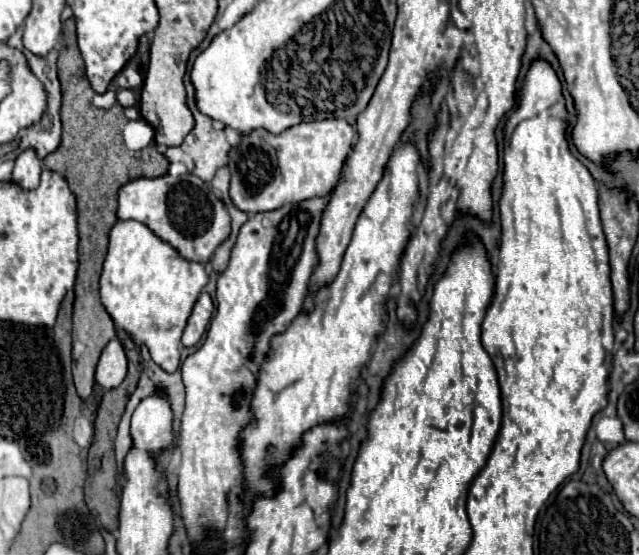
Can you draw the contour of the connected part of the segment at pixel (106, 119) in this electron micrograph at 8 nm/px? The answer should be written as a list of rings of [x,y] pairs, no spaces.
[[[65,20],[63,26],[63,44],[59,50],[59,80],[63,90],[63,106],[61,106],[61,120],[63,120],[63,140],[57,152],[43,160],[45,169],[59,172],[69,182],[73,194],[77,196],[77,212],[79,212],[79,256],[81,266],[77,274],[74,293],[75,299],[72,314],[72,374],[75,378],[75,388],[81,398],[89,398],[93,390],[93,374],[99,362],[99,356],[109,340],[115,338],[115,326],[111,316],[101,304],[99,298],[99,274],[101,274],[109,232],[117,222],[117,192],[123,184],[133,178],[147,176],[157,178],[167,174],[169,160],[155,150],[155,144],[139,152],[129,152],[125,148],[121,130],[127,124],[123,116],[123,108],[119,104],[103,110],[95,108],[91,98],[95,92],[89,88],[89,80],[85,76],[83,56],[77,48],[75,36],[75,20]]]

